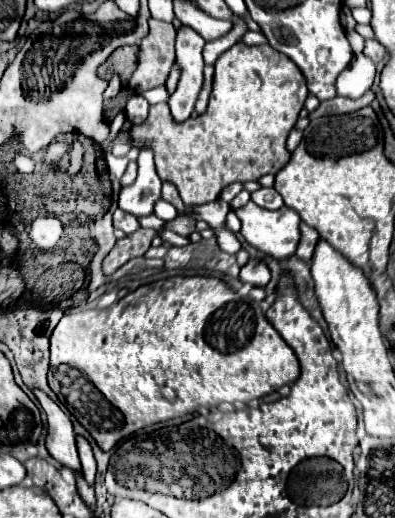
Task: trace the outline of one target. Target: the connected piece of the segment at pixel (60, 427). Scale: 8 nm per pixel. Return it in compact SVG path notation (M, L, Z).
M35 390L35 396L37 396L39 404L43 406L43 410L47 412L47 426L49 426L49 430L47 430L45 446L49 450L49 454L61 466L73 470L75 474L81 474L79 454L77 454L77 448L75 448L75 432L73 432L73 424L71 424L69 416L45 392Z

